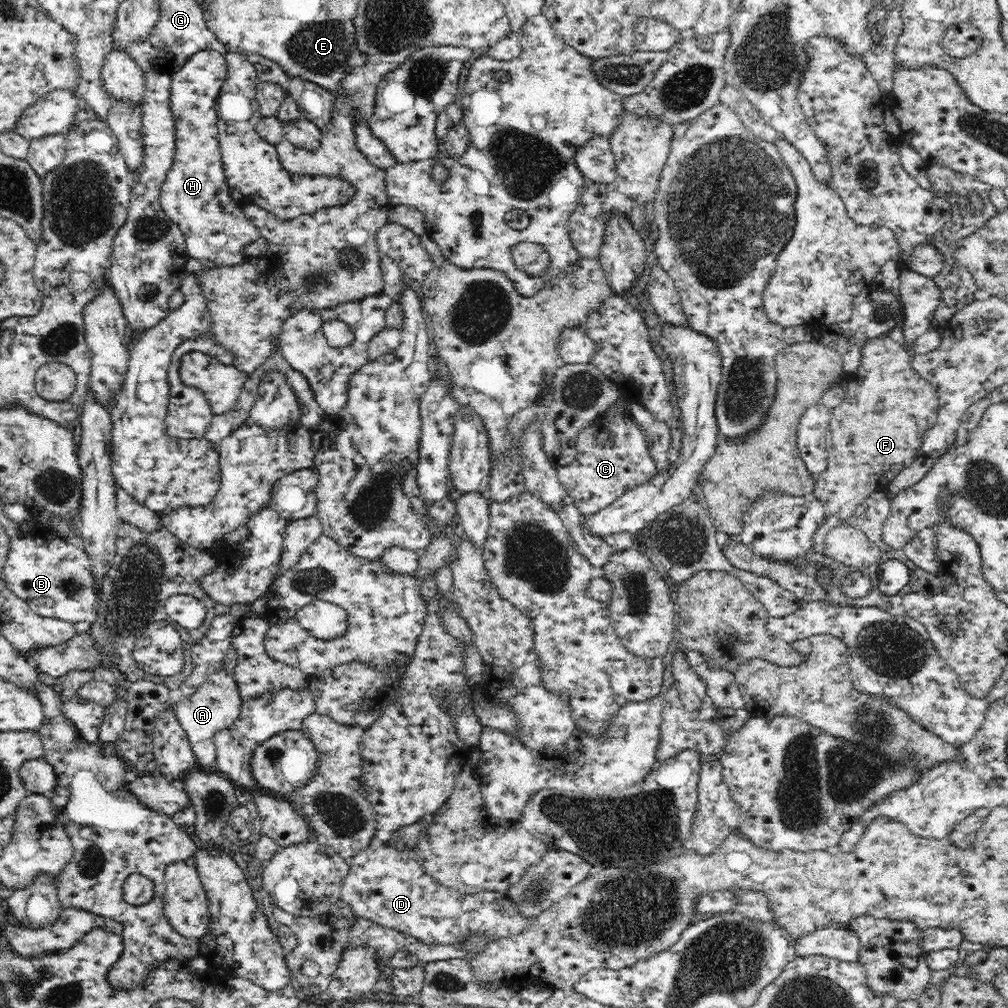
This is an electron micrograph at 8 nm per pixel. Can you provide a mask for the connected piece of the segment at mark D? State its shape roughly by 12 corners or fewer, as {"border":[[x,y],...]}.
{"border":[[375,834],[341,899],[424,943],[524,930],[505,893],[438,894],[415,849]]}

